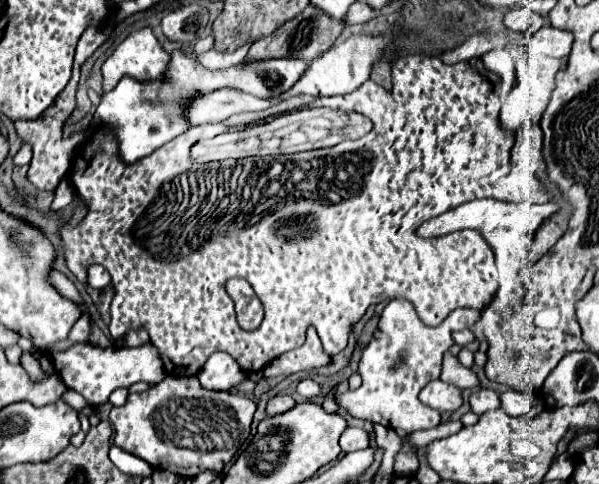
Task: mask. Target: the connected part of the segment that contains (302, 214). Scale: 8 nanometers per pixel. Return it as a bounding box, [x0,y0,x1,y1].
[59,54,551,376]

